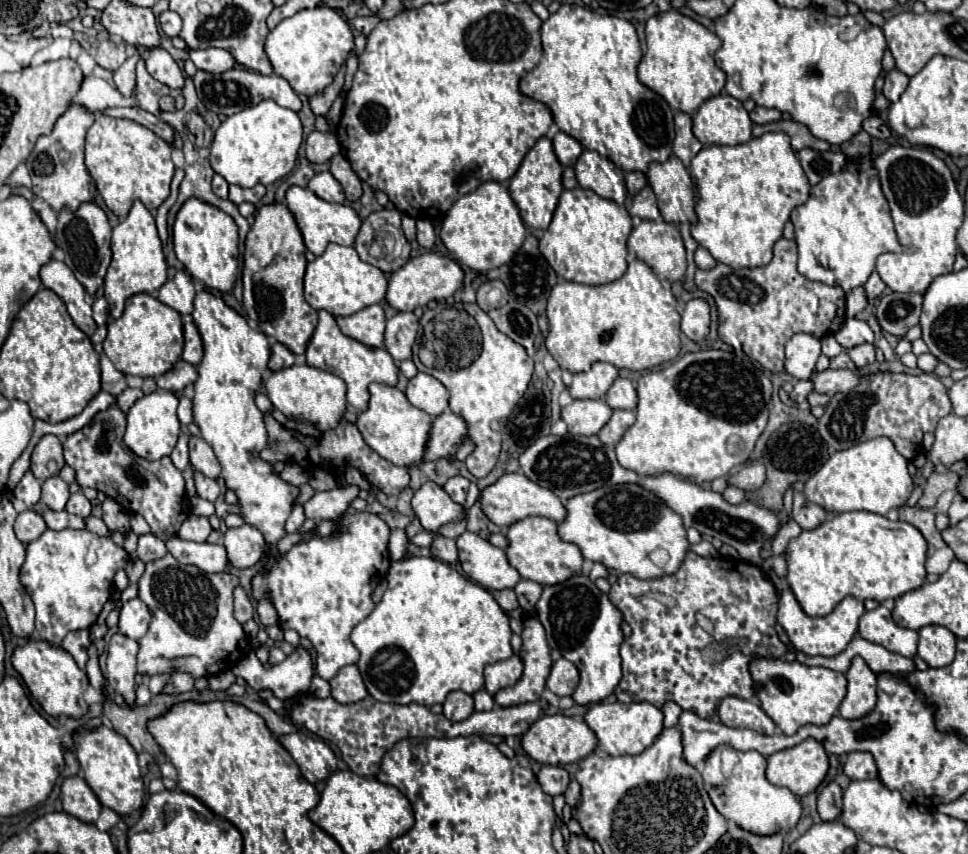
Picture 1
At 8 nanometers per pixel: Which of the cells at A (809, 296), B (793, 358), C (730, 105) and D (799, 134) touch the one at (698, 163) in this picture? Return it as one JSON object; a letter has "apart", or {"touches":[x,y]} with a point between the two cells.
{"A":{"touches":[753,266]},"B":"apart","C":{"touches":[729,145]},"D":{"touches":[782,132]}}

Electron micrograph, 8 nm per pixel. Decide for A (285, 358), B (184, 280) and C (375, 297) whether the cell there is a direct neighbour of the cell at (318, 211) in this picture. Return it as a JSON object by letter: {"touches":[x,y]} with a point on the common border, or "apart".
{"A":"apart","B":"apart","C":{"touches":[336,244]}}

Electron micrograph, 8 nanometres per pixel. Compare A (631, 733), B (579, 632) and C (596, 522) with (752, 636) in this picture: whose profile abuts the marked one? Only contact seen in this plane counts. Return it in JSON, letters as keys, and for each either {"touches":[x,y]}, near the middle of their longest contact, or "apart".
{"A":{"touches":[637,702]},"B":{"touches":[621,667]},"C":{"touches":[657,576]}}

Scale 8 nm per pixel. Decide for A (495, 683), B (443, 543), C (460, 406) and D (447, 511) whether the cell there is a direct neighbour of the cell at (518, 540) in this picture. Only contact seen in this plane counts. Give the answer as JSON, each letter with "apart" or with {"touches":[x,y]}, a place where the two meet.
{"A":"apart","B":"apart","C":"apart","D":"apart"}

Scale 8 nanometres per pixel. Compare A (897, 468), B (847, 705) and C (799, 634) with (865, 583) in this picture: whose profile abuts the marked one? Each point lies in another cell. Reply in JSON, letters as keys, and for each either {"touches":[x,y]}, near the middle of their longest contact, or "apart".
{"A":{"touches":[861,510]},"B":"apart","C":{"touches":[825,614]}}

